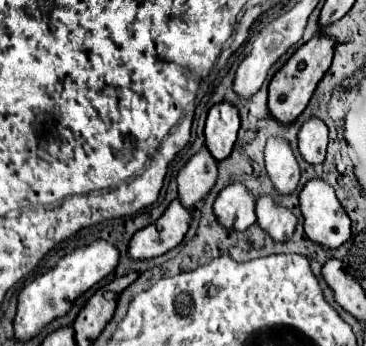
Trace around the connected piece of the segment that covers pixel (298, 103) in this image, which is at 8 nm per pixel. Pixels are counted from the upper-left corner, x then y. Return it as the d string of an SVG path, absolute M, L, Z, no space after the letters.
M318 33L308 43L298 47L294 51L294 55L274 73L270 87L268 87L268 95L270 95L268 109L280 123L292 123L304 111L304 107L308 105L318 81L324 77L324 73L328 71L328 67L332 63L334 47L336 47L334 37Z

